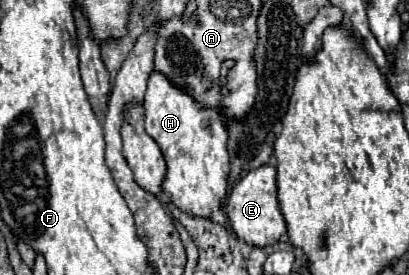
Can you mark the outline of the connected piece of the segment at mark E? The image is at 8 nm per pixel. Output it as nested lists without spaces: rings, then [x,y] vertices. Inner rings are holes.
[[[262,165],[250,171],[244,179],[240,179],[228,197],[226,215],[238,239],[254,247],[274,245],[286,233],[286,223],[284,223],[284,217],[280,213],[280,205],[276,199],[276,167]]]

